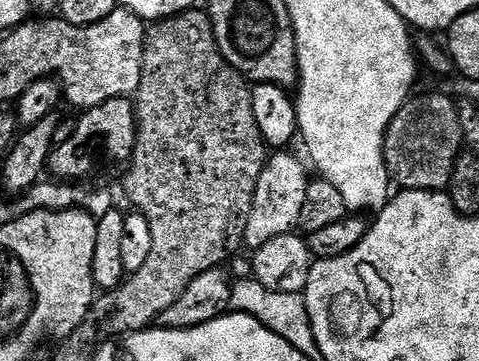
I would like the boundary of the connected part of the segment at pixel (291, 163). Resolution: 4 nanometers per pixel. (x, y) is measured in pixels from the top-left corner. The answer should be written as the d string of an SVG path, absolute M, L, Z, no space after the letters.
M283 149L272 154L257 181L253 205L243 234L243 243L249 245L248 248L265 245L265 241L273 241L273 237L292 234L299 227L301 205L305 205L309 174L307 175L303 168L302 161L289 152L290 150Z

